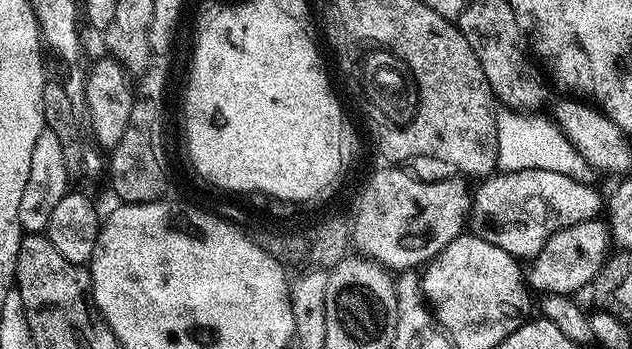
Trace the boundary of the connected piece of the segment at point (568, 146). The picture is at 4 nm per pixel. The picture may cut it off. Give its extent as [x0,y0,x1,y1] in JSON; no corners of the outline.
[497,107,595,184]

